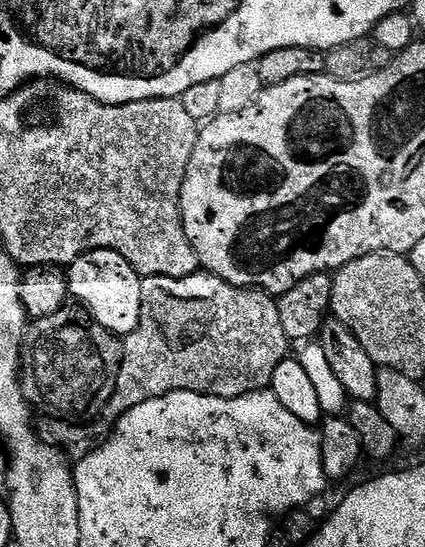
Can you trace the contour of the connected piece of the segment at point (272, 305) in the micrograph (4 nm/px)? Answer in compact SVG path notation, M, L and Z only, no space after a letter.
M197 272L185 278L154 276L142 281L142 316L138 328L130 332L122 342L124 359L118 372L112 398L100 417L91 424L77 424L67 418L41 417L38 422L40 439L56 446L68 455L69 459L85 458L103 439L112 433L116 421L130 408L146 404L158 396L170 392L198 392L215 398L241 398L259 390L267 390L274 380L278 364L289 357L290 343L286 332L282 332L282 319L278 316L278 302L273 295L263 290L235 286L218 276L207 272Z

